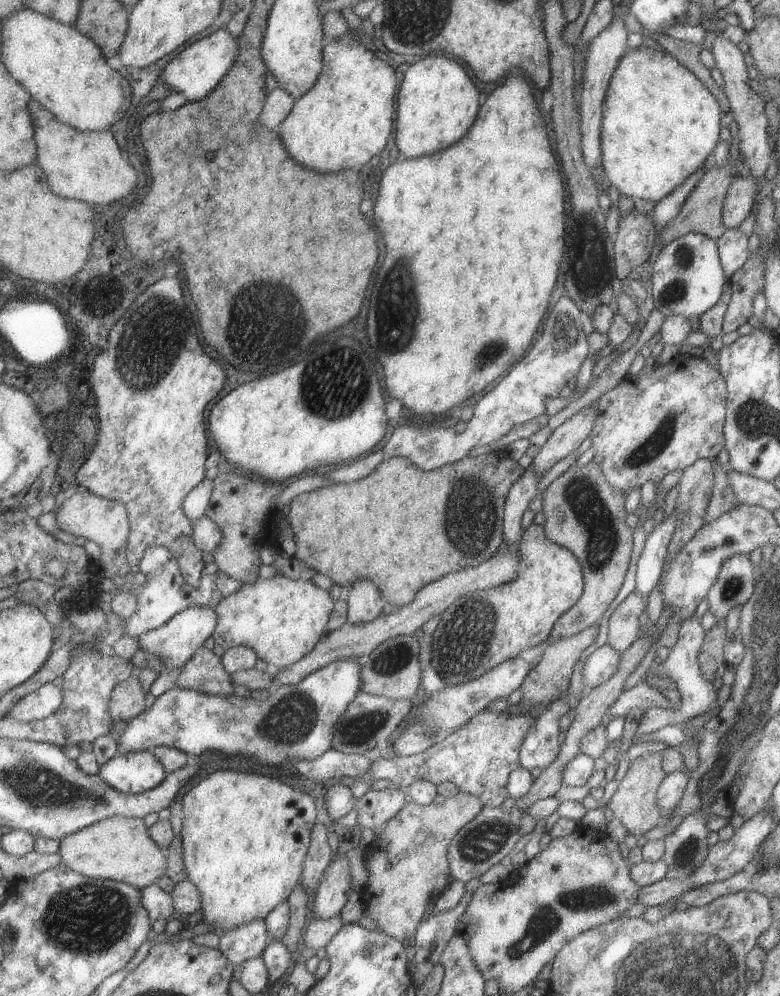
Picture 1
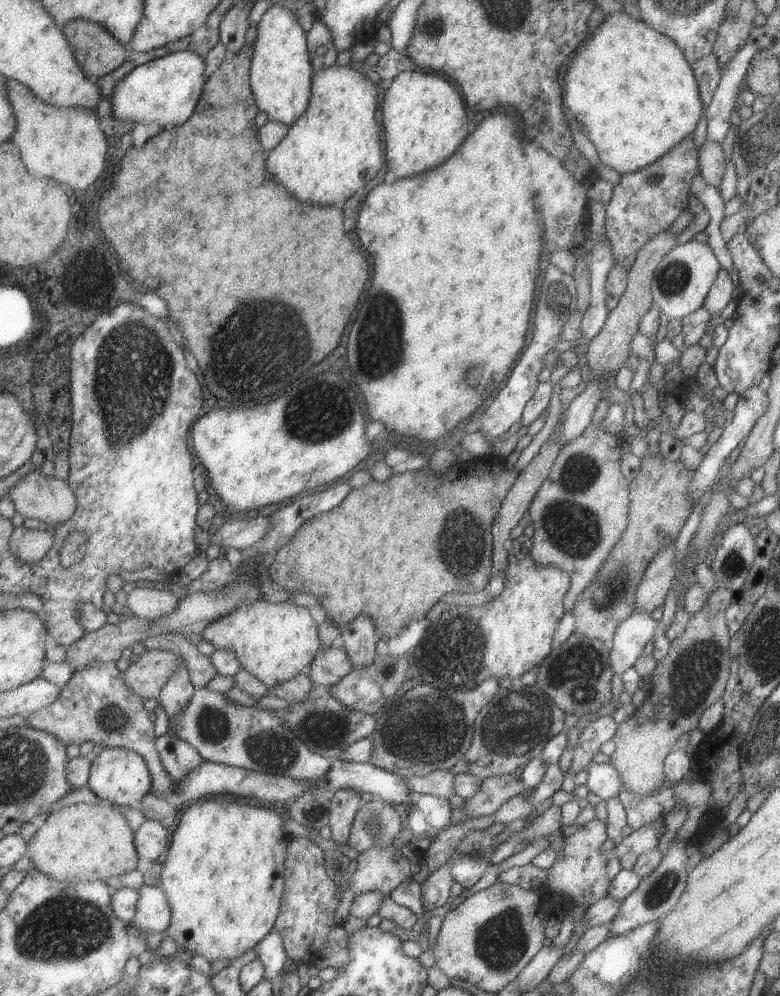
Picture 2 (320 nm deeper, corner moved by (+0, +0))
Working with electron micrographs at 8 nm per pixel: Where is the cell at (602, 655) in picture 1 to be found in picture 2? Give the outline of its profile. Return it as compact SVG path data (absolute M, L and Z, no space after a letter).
M634 611L617 627L609 647L612 672L621 675L633 667L645 645L658 634L657 622L649 613Z

